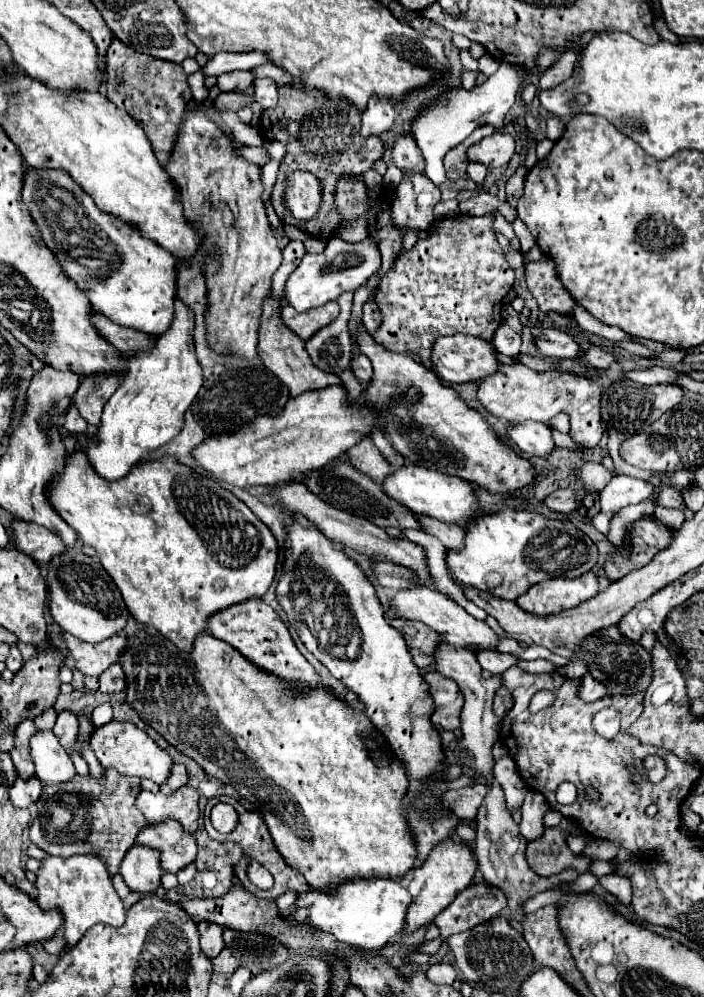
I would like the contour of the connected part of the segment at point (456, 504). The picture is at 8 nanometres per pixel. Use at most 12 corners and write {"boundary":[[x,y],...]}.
{"boundary":[[402,465],[382,491],[420,515],[466,527],[478,509],[458,477]]}

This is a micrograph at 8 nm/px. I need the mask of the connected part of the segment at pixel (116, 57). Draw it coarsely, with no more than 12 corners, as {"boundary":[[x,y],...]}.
{"boundary":[[118,37],[106,97],[140,121],[168,163],[186,99],[178,63]]}

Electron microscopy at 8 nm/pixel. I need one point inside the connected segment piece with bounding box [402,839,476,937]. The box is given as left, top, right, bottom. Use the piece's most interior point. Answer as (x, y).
(450, 868)

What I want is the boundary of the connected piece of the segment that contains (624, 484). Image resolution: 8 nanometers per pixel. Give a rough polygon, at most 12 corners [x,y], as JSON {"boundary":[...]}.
{"boundary":[[616,475],[600,493],[594,527],[608,533],[610,519],[626,505],[652,497],[642,479]]}

